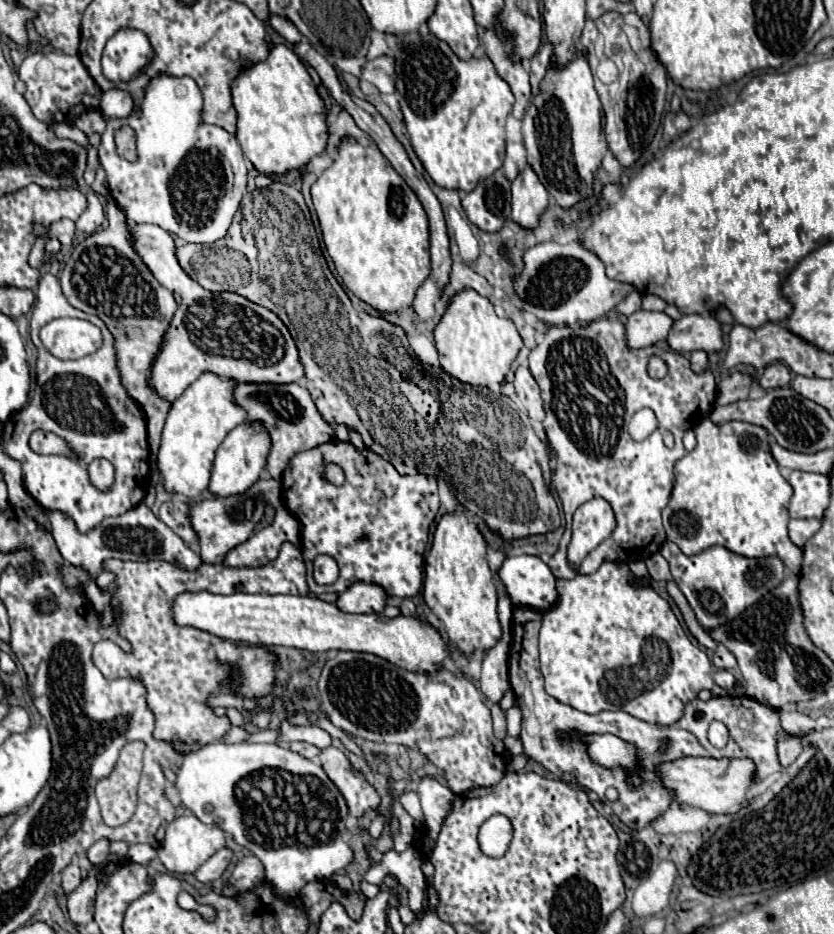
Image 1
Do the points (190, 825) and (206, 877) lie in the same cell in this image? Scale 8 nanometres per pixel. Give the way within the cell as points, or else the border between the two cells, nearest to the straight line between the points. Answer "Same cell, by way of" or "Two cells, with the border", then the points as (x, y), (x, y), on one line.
Two cells, with the border (194, 874), (211, 855), (214, 855), (219, 849), (227, 845)

